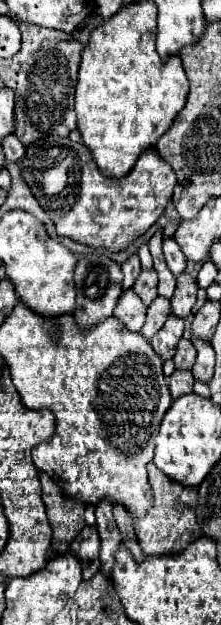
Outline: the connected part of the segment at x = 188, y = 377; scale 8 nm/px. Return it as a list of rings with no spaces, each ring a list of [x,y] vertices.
[[[175,370],[173,376],[167,378],[167,384],[169,384],[173,400],[177,400],[177,396],[185,396],[185,394],[193,392],[193,382],[195,382],[195,378],[193,378],[191,372]]]

